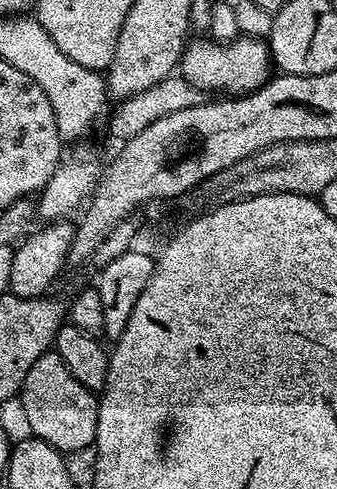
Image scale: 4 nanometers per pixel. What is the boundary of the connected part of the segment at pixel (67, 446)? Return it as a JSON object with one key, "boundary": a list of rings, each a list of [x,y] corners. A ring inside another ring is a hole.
{"boundary":[[[54,349],[30,365],[30,373],[26,373],[26,381],[18,396],[19,403],[24,410],[24,419],[32,430],[29,432],[35,438],[46,441],[55,451],[84,451],[95,444],[100,412],[97,392],[86,389],[82,381],[77,381],[74,373],[66,369],[66,361],[62,361]]]}

